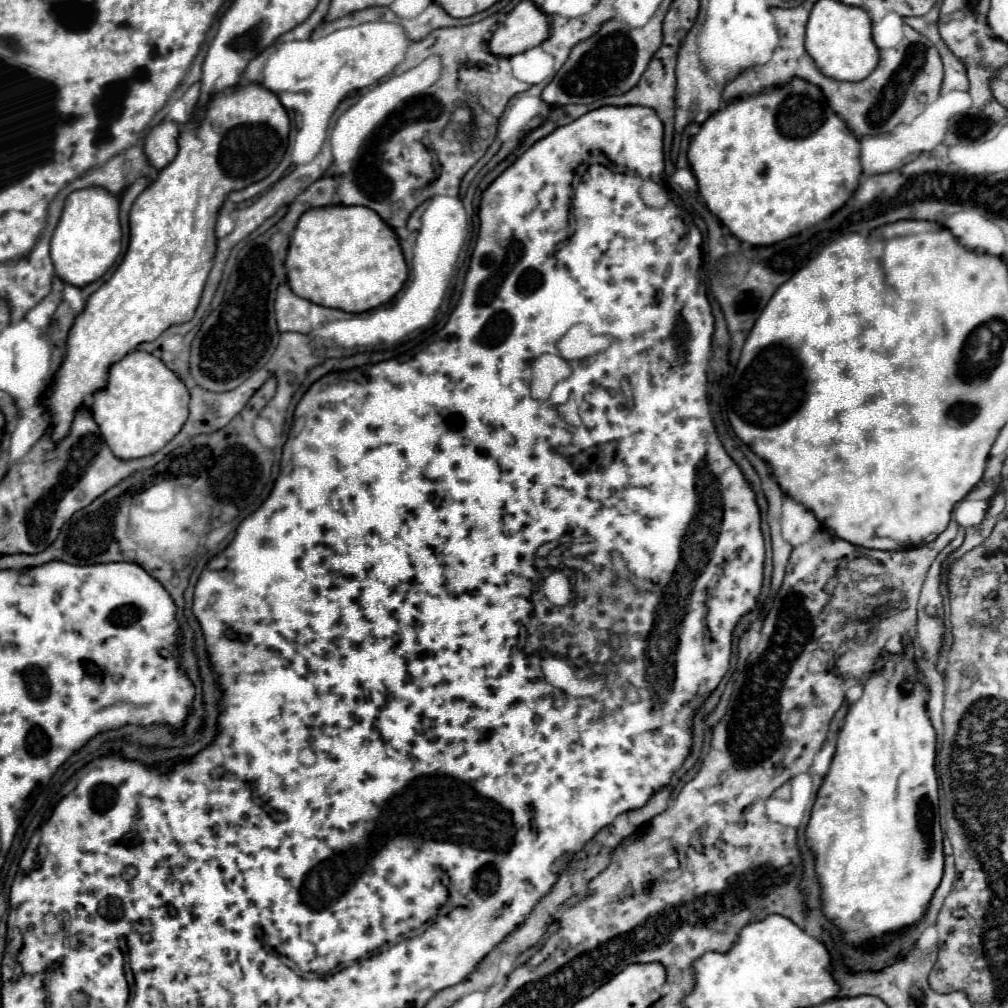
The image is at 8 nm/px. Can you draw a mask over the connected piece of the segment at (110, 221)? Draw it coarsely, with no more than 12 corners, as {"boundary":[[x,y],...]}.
{"boundary":[[66,198],[50,242],[58,278],[86,286],[120,254],[118,198]]}

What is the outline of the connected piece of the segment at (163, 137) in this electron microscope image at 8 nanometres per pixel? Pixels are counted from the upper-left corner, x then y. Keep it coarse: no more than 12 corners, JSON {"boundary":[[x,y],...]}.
{"boundary":[[156,124],[146,134],[144,152],[162,170],[178,152],[180,124]]}

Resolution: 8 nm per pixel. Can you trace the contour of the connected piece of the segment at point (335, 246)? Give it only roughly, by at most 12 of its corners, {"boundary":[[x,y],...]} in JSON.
{"boundary":[[310,208],[290,240],[294,294],[352,314],[408,278],[374,210]]}

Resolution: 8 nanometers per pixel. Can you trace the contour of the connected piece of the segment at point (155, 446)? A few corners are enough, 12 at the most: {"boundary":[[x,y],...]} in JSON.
{"boundary":[[154,354],[110,368],[92,418],[120,460],[188,420],[186,386]]}

